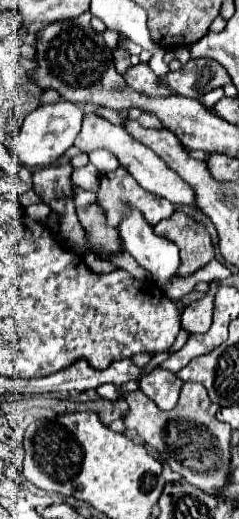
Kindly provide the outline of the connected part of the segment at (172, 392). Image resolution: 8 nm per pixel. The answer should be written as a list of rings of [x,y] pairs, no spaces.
[[[159,367],[147,373],[147,377],[139,381],[139,389],[147,393],[147,397],[151,397],[161,409],[175,407],[181,387],[183,387],[183,381],[177,377],[177,373],[171,373]]]

